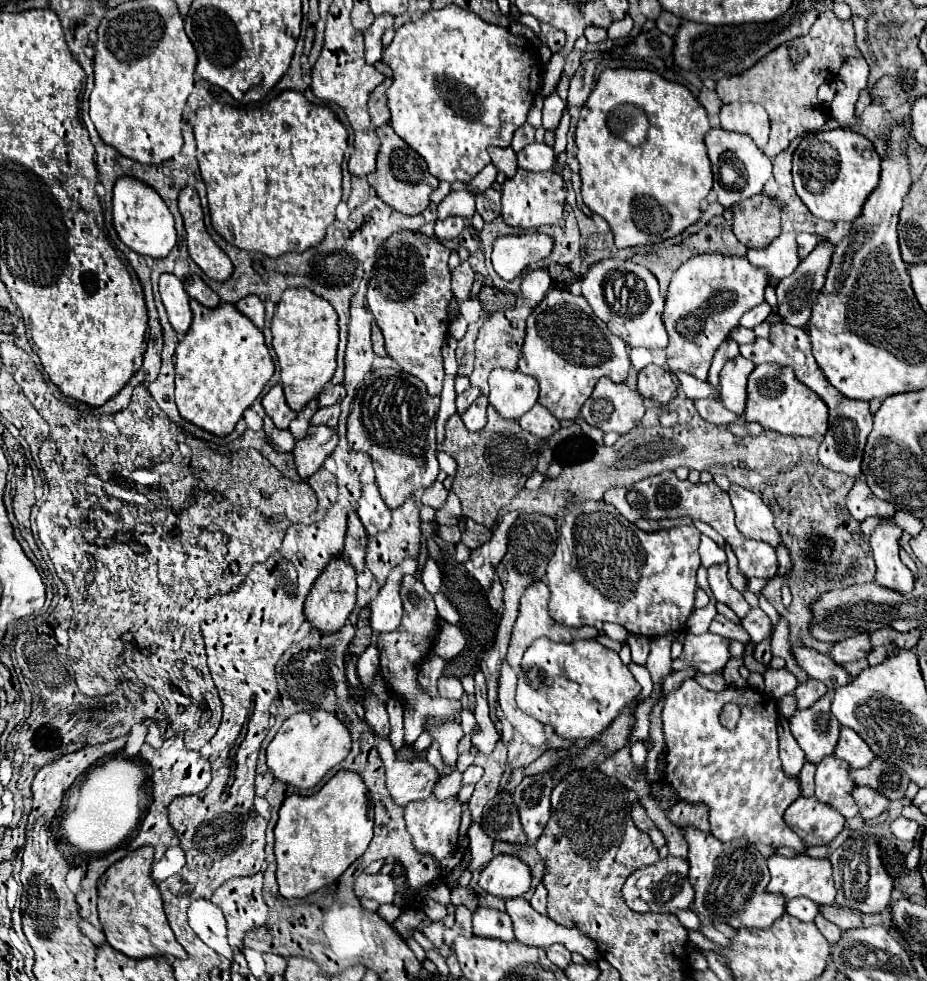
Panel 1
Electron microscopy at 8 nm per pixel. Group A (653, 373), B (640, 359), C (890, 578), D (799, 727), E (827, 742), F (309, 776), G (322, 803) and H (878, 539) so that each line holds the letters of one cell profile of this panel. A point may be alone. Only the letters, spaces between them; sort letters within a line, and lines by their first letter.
A
B
C H
D E
F
G

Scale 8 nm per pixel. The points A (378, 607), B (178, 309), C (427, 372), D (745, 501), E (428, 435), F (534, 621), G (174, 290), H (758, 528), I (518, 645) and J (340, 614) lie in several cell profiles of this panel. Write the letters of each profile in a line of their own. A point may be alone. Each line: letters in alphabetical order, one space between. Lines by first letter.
A
B G
C
D H
E
F I
J

